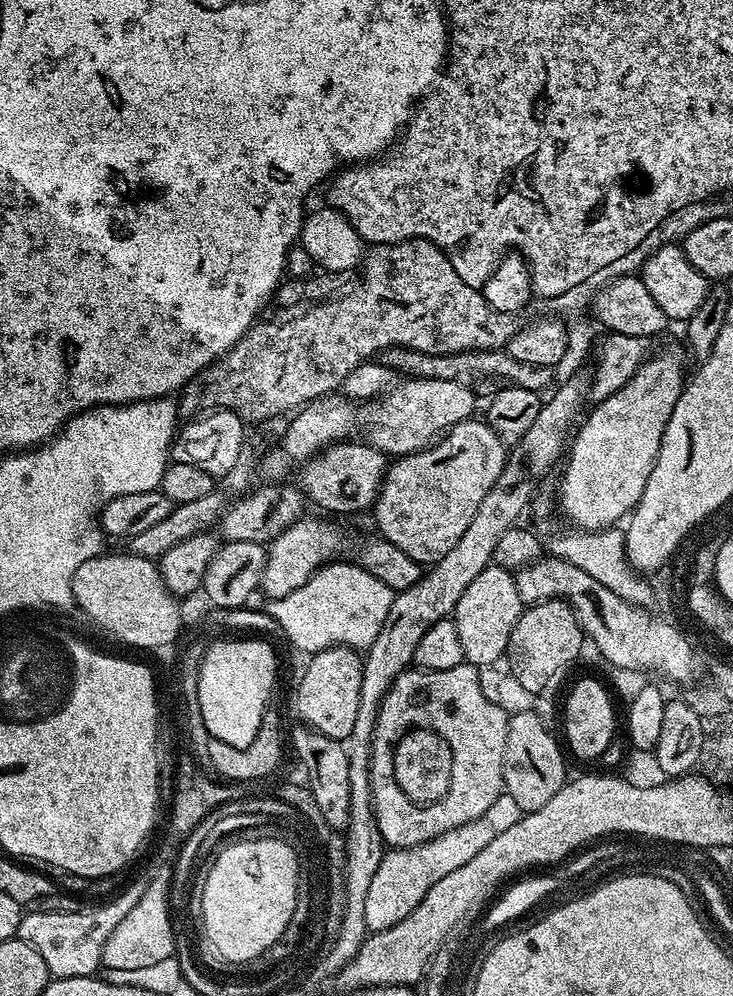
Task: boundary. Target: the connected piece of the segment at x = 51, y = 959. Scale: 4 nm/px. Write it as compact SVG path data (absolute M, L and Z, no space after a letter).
M125 887L119 894L113 895L107 902L96 902L76 913L34 913L25 911L20 917L16 936L26 942L46 962L48 975L52 978L74 978L75 976L94 976L101 971L102 950L106 938L114 934L114 929L134 906L138 906L141 889Z

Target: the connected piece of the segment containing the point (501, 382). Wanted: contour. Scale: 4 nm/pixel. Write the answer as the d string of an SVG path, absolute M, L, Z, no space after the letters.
M389 348L383 353L383 363L407 374L412 378L426 380L457 380L462 386L476 393L477 397L488 398L493 392L503 388L521 388L531 392L543 393L544 387L552 380L552 368L530 366L510 358L507 350L477 350L474 352L455 352L453 356L427 356L407 348Z

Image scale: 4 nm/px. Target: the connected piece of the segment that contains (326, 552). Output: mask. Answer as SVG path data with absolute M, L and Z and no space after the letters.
M301 518L278 534L266 548L262 592L268 600L282 598L298 590L325 564L335 561L344 548L344 532L328 520Z

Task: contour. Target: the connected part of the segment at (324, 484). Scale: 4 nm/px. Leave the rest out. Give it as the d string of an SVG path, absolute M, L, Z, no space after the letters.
M341 442L325 448L319 456L313 456L302 468L302 489L307 499L328 512L341 512L344 516L350 515L351 512L364 512L367 508L369 511L375 505L380 484L390 463L389 457L371 444L352 443Z

